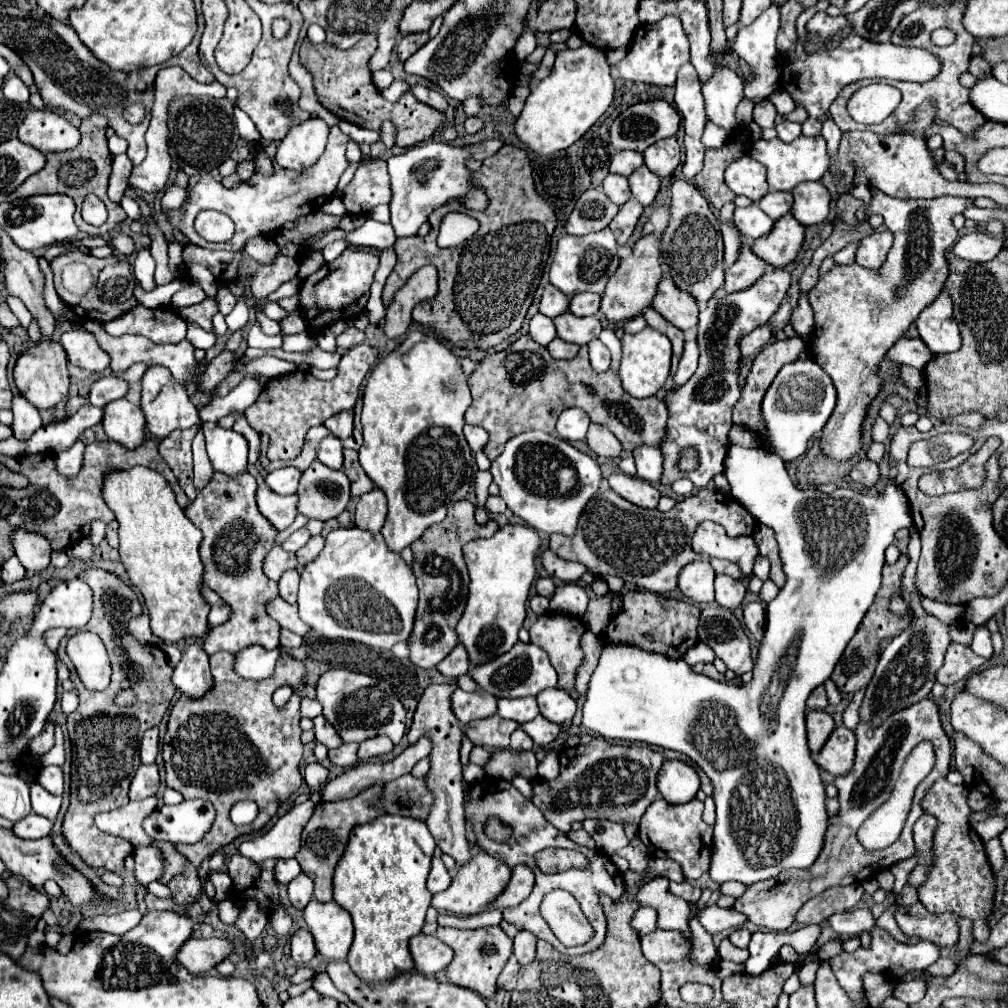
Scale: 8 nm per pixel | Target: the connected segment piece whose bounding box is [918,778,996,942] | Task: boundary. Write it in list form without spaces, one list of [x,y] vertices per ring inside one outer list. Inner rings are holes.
[[[946,778],[936,780],[922,800],[922,810],[938,820],[936,824],[936,840],[932,844],[932,864],[926,882],[918,890],[920,902],[931,913],[943,913],[946,910],[960,914],[962,918],[972,920],[972,934],[980,942],[984,942],[990,935],[988,916],[994,908],[994,894],[996,894],[996,880],[992,876],[992,866],[984,852],[984,842],[972,826],[968,824],[970,808],[966,804],[968,788],[954,786]]]

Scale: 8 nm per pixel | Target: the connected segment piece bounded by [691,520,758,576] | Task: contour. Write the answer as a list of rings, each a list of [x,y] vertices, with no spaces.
[[[710,520],[698,524],[698,528],[692,536],[691,545],[694,551],[701,555],[726,558],[726,560],[738,564],[744,576],[752,574],[752,564],[758,554],[758,548],[756,548],[752,536],[728,538],[724,528]]]

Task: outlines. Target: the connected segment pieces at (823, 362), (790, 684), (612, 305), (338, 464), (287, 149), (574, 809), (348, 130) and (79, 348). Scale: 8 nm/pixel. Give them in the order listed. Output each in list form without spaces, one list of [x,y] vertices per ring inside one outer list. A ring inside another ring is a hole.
[[[870,188],[870,192],[872,200],[866,206],[866,216],[882,216],[884,226],[894,234],[894,244],[880,272],[860,268],[858,264],[836,264],[830,272],[820,274],[816,286],[808,292],[816,320],[814,360],[832,378],[838,392],[838,404],[820,440],[822,452],[834,460],[848,460],[860,450],[864,412],[882,384],[876,376],[876,366],[944,286],[948,278],[946,250],[958,240],[952,216],[972,206],[970,198],[958,196],[896,200],[876,192],[876,188]]]
[[[730,446],[726,460],[724,460],[724,476],[730,482],[730,494],[736,502],[744,504],[744,508],[764,526],[772,528],[776,534],[776,542],[780,546],[780,560],[782,560],[782,568],[786,574],[786,584],[780,588],[778,596],[766,606],[766,630],[764,630],[764,640],[760,644],[760,652],[758,658],[754,662],[754,678],[748,684],[726,684],[726,682],[716,682],[704,674],[696,674],[682,658],[680,660],[668,660],[664,654],[658,652],[646,652],[640,648],[632,648],[632,644],[608,644],[604,642],[602,646],[602,654],[598,660],[596,670],[590,676],[590,684],[588,684],[588,692],[584,698],[584,706],[582,706],[582,726],[586,730],[592,730],[594,734],[606,738],[606,740],[632,740],[632,742],[646,742],[652,746],[660,746],[660,748],[668,748],[668,750],[676,750],[686,754],[690,760],[694,760],[710,778],[712,786],[714,786],[714,800],[716,800],[716,826],[714,826],[714,850],[712,850],[712,864],[710,864],[710,878],[716,884],[724,884],[728,880],[738,880],[742,884],[754,884],[760,880],[766,880],[770,876],[776,876],[780,870],[786,868],[808,868],[814,864],[816,856],[820,854],[822,848],[822,840],[824,840],[824,832],[828,826],[828,816],[826,816],[826,798],[834,798],[836,796],[836,788],[832,784],[826,784],[826,796],[824,796],[824,784],[820,778],[820,768],[816,766],[816,762],[810,756],[808,744],[806,744],[806,726],[804,726],[804,718],[806,718],[806,698],[810,696],[810,692],[824,684],[836,662],[840,660],[846,644],[850,642],[850,638],[856,634],[858,624],[862,622],[866,610],[870,608],[870,604],[874,602],[874,596],[880,588],[880,574],[882,574],[882,566],[884,566],[884,550],[894,542],[894,532],[900,528],[908,528],[912,526],[912,516],[908,512],[908,500],[904,496],[904,492],[900,492],[900,488],[894,488],[894,484],[886,486],[884,496],[874,496],[874,494],[860,494],[854,492],[850,488],[836,488],[832,492],[818,492],[818,490],[800,490],[794,486],[794,482],[790,480],[786,468],[784,468],[784,460],[778,458],[776,454],[770,454],[762,448],[742,448],[742,446]]]
[[[642,236],[634,248],[632,254],[624,260],[620,260],[620,266],[616,272],[610,276],[606,290],[602,294],[602,304],[600,304],[600,314],[612,322],[612,324],[622,324],[630,318],[640,316],[652,302],[656,294],[658,280],[662,276],[662,260],[660,260],[660,240],[656,236]]]
[[[332,434],[326,436],[320,442],[320,446],[318,446],[318,460],[322,464],[326,464],[328,468],[334,468],[334,470],[342,468],[344,456],[342,456],[342,442],[340,442],[340,438],[336,438]]]
[[[310,118],[290,128],[286,138],[278,144],[276,164],[290,170],[312,166],[326,148],[328,130],[328,124],[320,118]]]
[[[594,738],[586,746],[566,748],[560,754],[560,774],[554,780],[532,778],[532,804],[544,818],[568,834],[574,820],[602,816],[620,824],[638,826],[640,816],[656,800],[656,774],[662,766],[662,754],[648,746],[618,746]]]
[[[340,120],[340,130],[344,134],[348,134],[354,142],[358,144],[374,144],[380,140],[380,132],[378,130],[364,130],[364,128],[356,128],[354,124],[348,124],[346,120]]]
[[[84,328],[68,330],[60,336],[60,344],[68,356],[68,362],[88,372],[102,372],[110,364],[108,352],[104,352],[98,340]]]

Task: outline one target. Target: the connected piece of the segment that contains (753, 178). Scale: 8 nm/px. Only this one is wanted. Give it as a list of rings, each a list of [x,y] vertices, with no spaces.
[[[748,154],[738,158],[738,160],[734,160],[726,168],[724,180],[726,180],[728,188],[734,194],[748,196],[754,202],[758,202],[770,190],[768,182],[766,182],[764,166],[758,160],[754,160],[752,156],[748,156]]]

